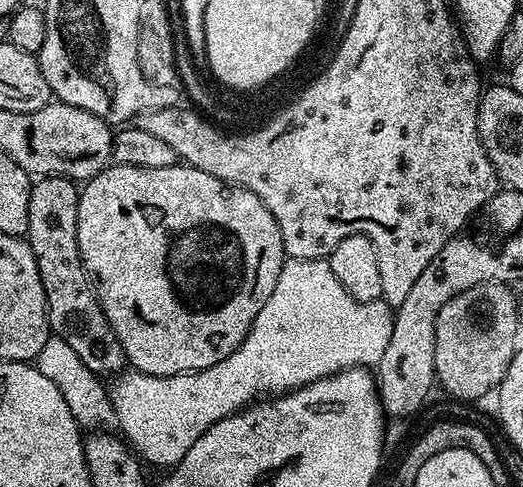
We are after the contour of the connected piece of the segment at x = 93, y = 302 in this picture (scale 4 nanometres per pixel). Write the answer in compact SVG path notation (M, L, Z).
M65 176L35 179L30 186L25 239L34 251L36 266L40 266L40 282L44 282L46 317L51 333L68 342L80 362L84 362L84 366L99 378L114 378L127 367L128 361L78 253L79 191L79 185Z

